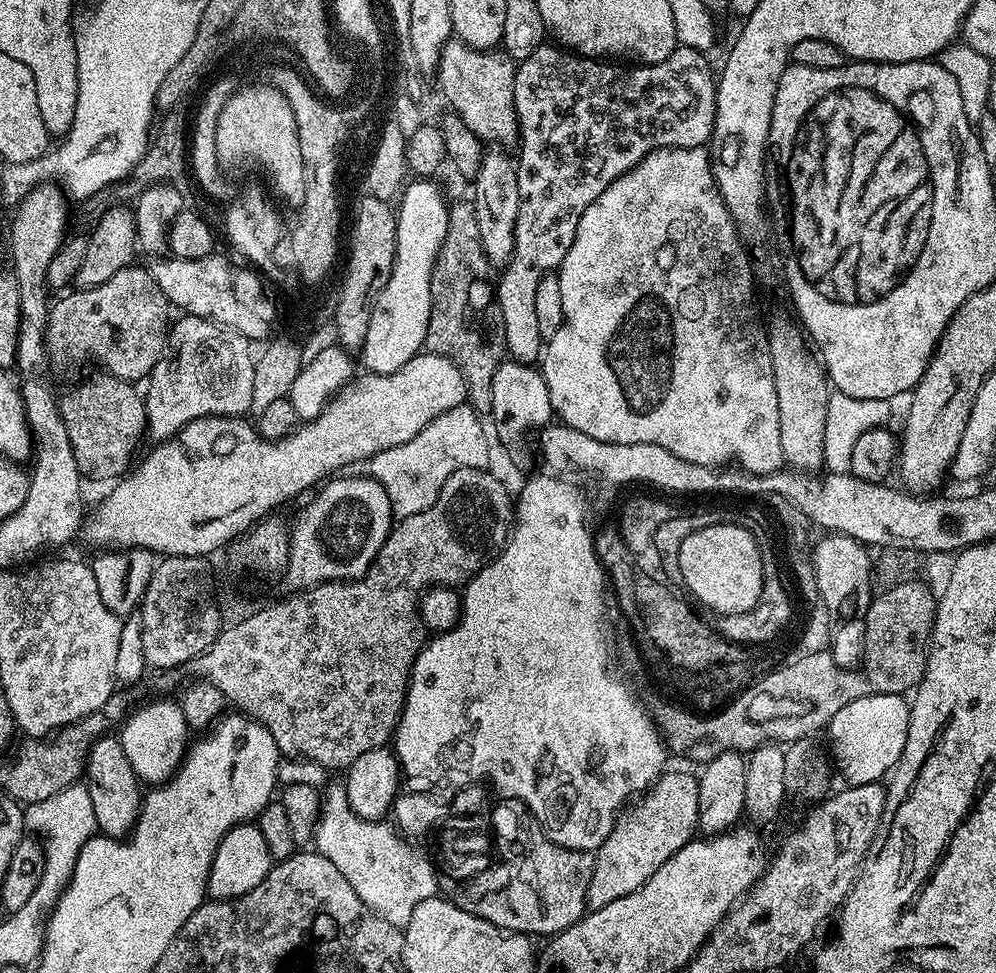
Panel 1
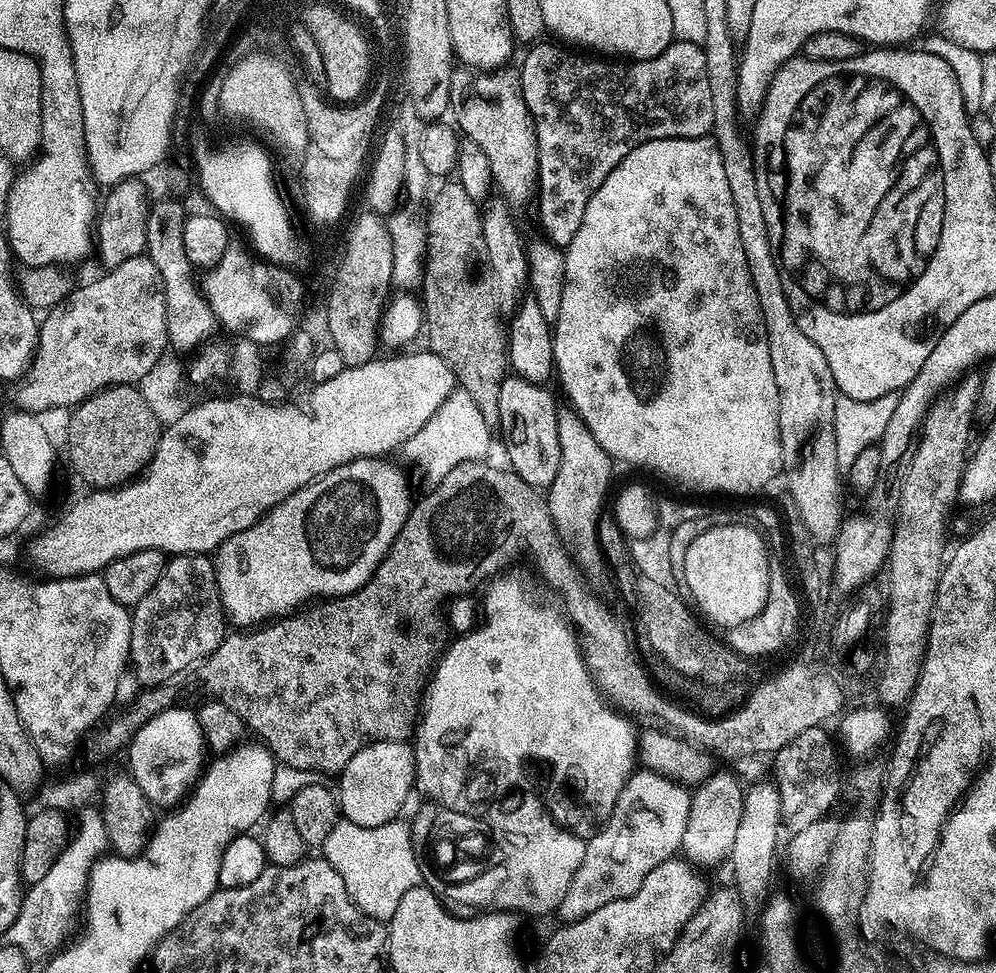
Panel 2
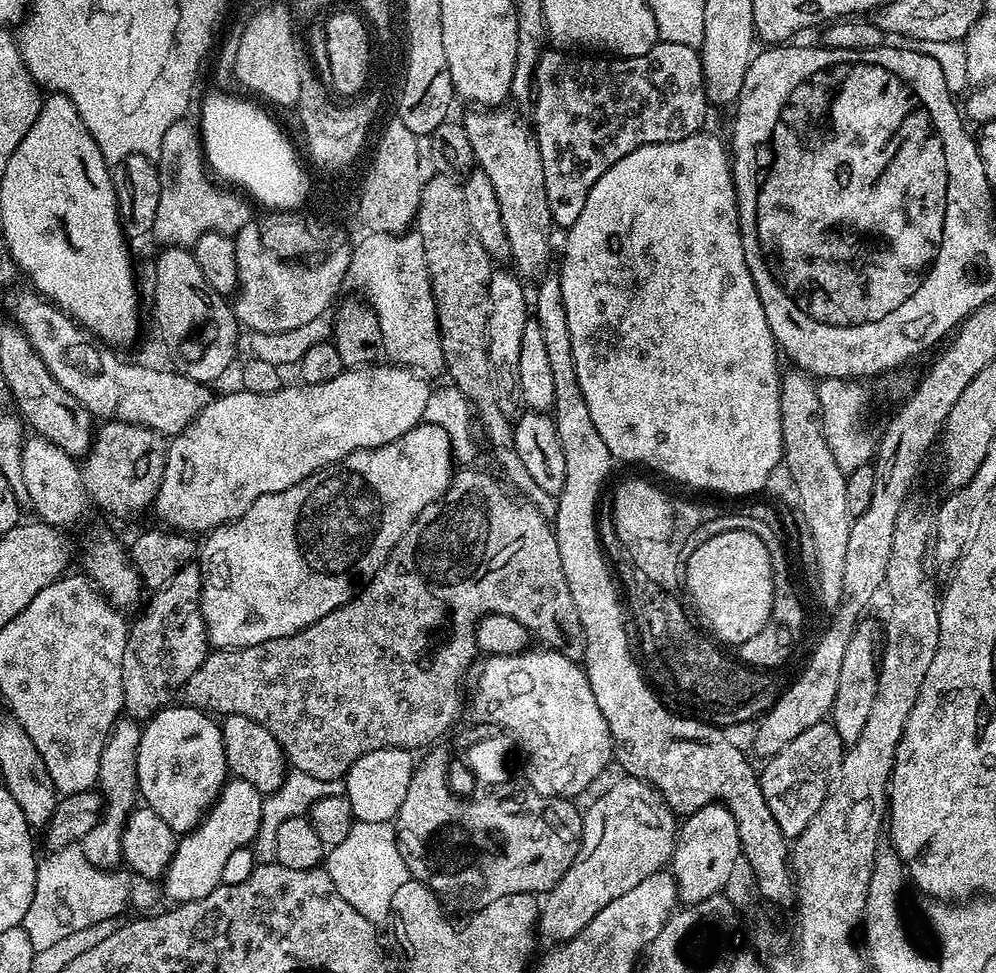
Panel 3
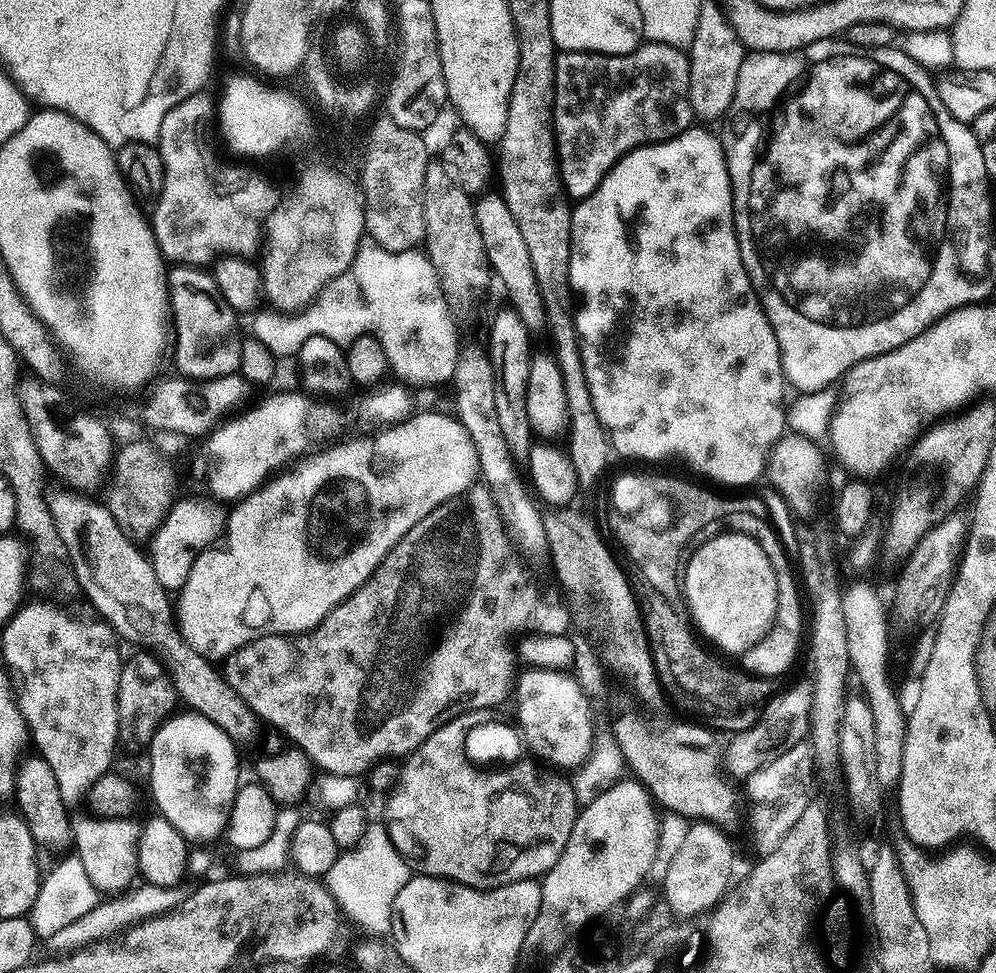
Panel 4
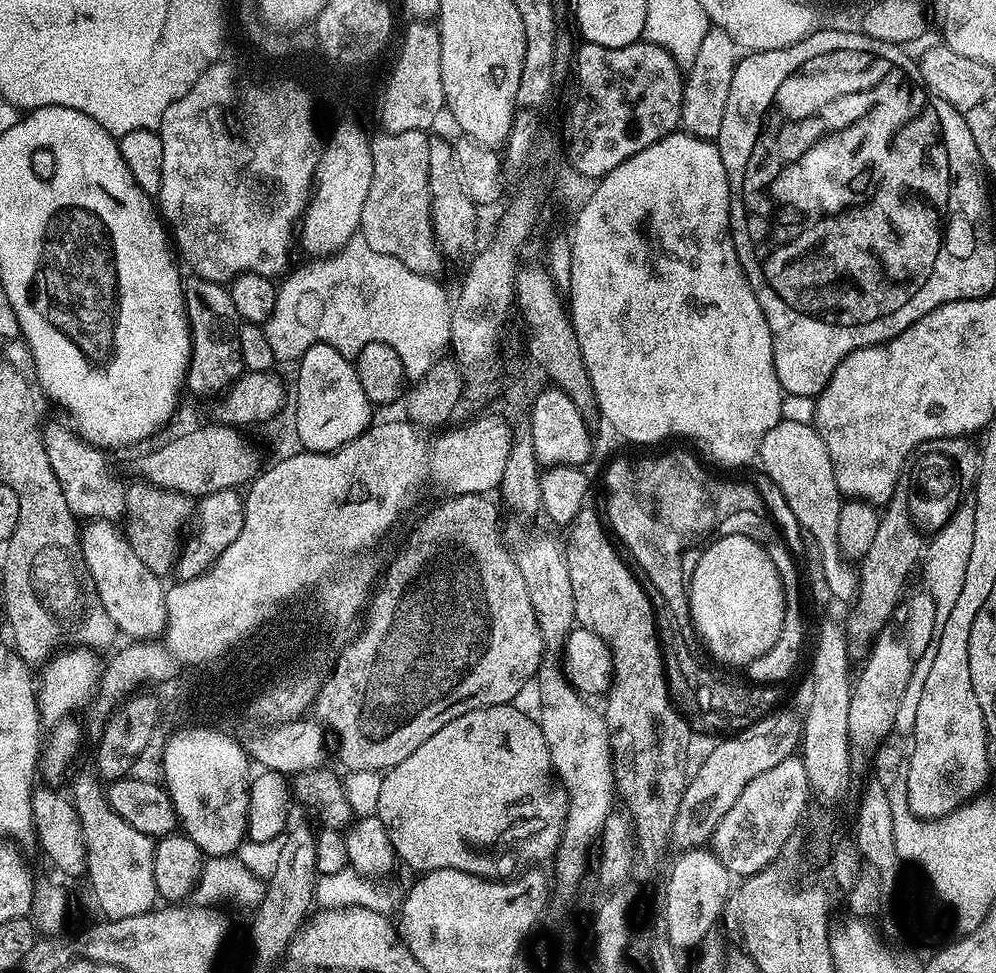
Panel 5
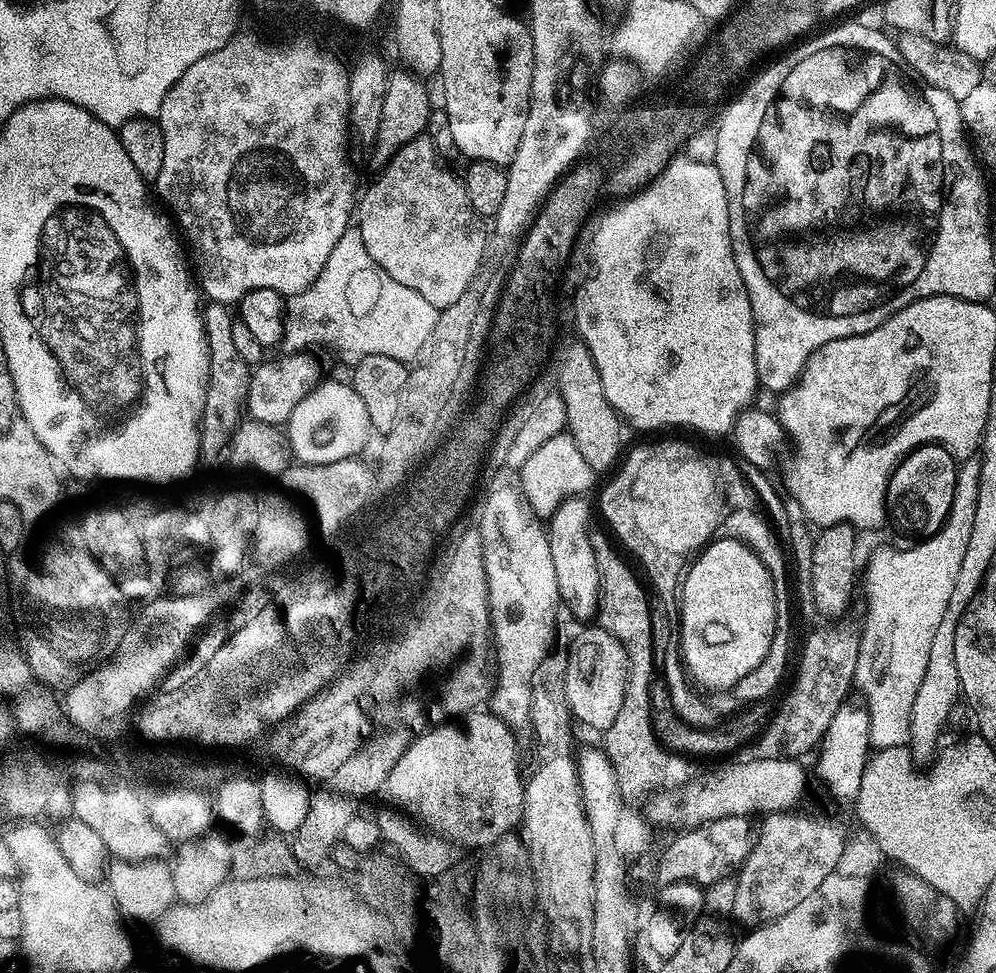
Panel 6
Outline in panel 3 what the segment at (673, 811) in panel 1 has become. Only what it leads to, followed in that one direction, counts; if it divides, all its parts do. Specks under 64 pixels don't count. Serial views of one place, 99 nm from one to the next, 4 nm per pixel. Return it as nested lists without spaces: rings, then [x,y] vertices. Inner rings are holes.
[[[627,774],[621,777],[621,780],[614,781],[604,793],[601,791],[592,806],[583,809],[584,825],[578,854],[566,874],[562,874],[559,882],[543,897],[538,936],[539,939],[544,939],[548,946],[565,944],[567,940],[574,938],[574,934],[581,932],[586,922],[590,922],[590,918],[598,914],[598,910],[610,906],[614,898],[622,898],[626,890],[634,890],[634,886],[638,886],[642,878],[650,878],[650,874],[661,871],[672,859],[678,831],[676,813],[668,809],[668,803],[645,780],[636,780]]]

